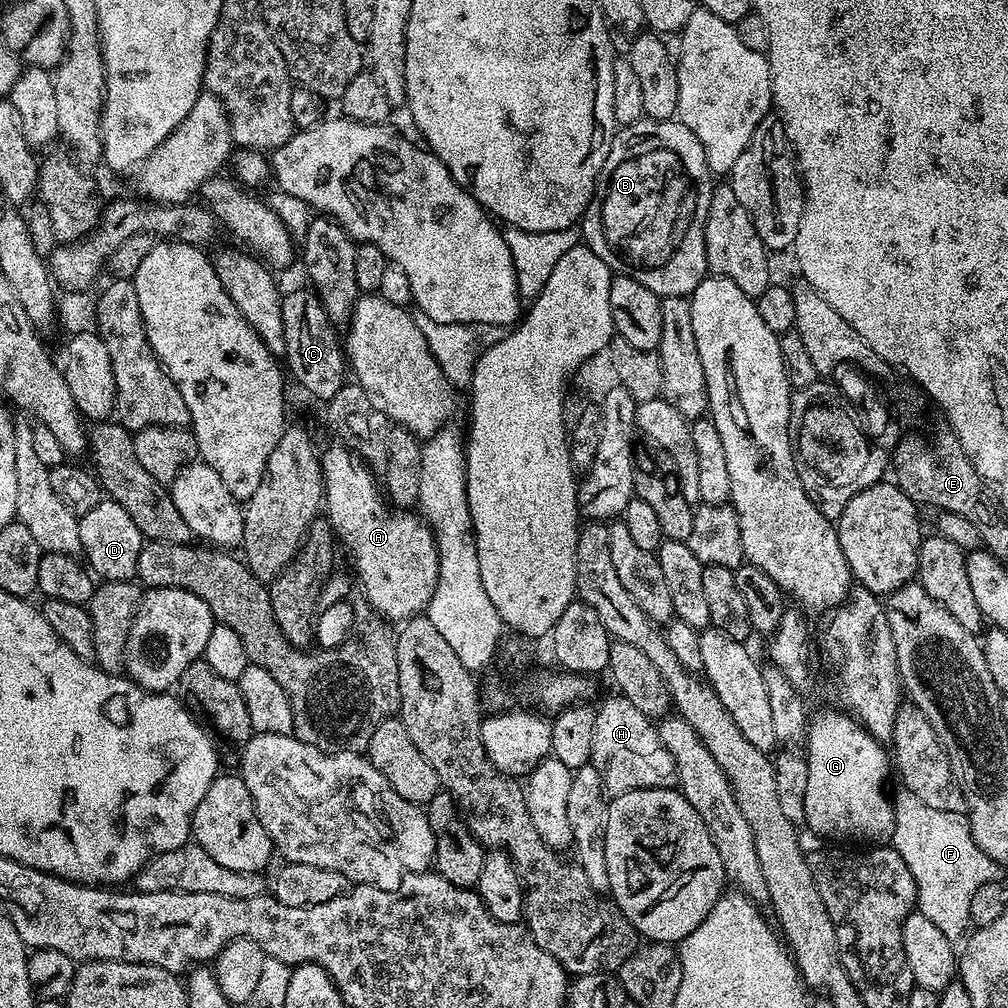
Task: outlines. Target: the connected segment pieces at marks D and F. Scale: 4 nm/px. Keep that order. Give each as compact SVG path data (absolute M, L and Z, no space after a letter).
M101 498L94 510L89 510L85 516L79 517L78 538L80 550L86 559L89 569L101 581L132 580L138 570L138 554L145 546L144 535L134 526L134 518L118 506L118 502Z
M900 790L900 793L894 796L892 809L894 834L890 844L902 858L902 862L910 866L910 874L916 883L918 911L930 918L930 922L934 922L934 926L938 926L938 930L942 930L948 940L959 941L959 936L963 937L970 928L970 898L974 898L978 886L997 879L998 865L974 842L974 834L970 830L965 813L933 810L931 806L926 806L926 802L914 798L914 794L906 790Z

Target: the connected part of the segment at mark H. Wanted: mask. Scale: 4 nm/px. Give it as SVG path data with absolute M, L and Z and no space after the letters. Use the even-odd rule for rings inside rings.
M612 694L609 700L604 700L596 708L596 721L594 722L594 750L590 763L604 783L605 793L619 794L629 792L631 788L676 788L676 763L662 746L662 738L657 725L653 723L649 716L642 714L642 710L637 710L628 699L619 694Z

